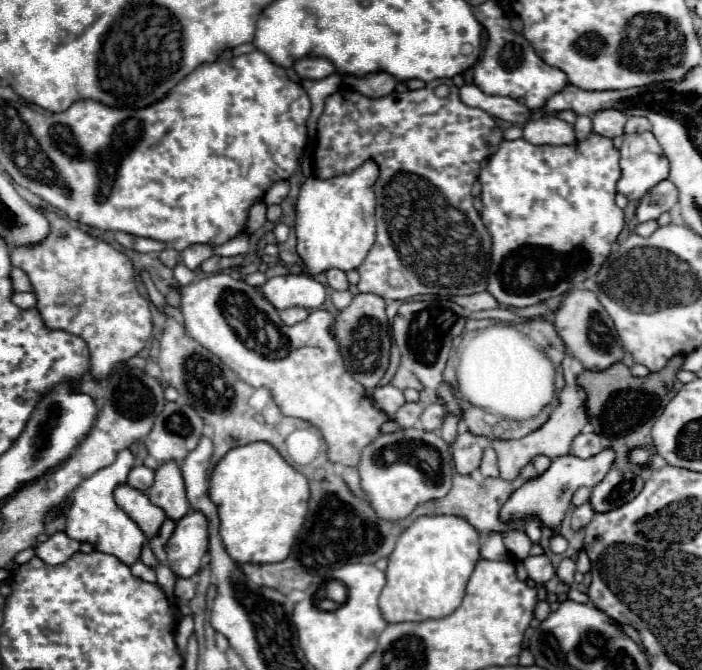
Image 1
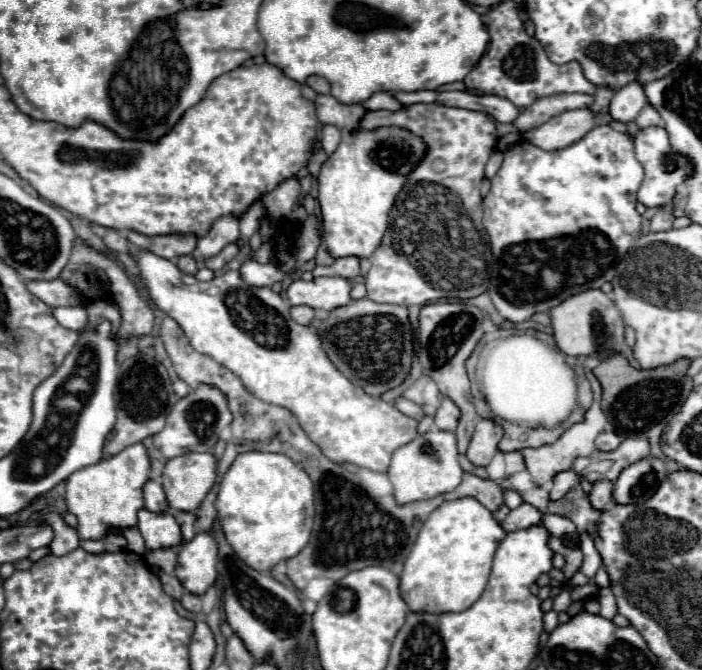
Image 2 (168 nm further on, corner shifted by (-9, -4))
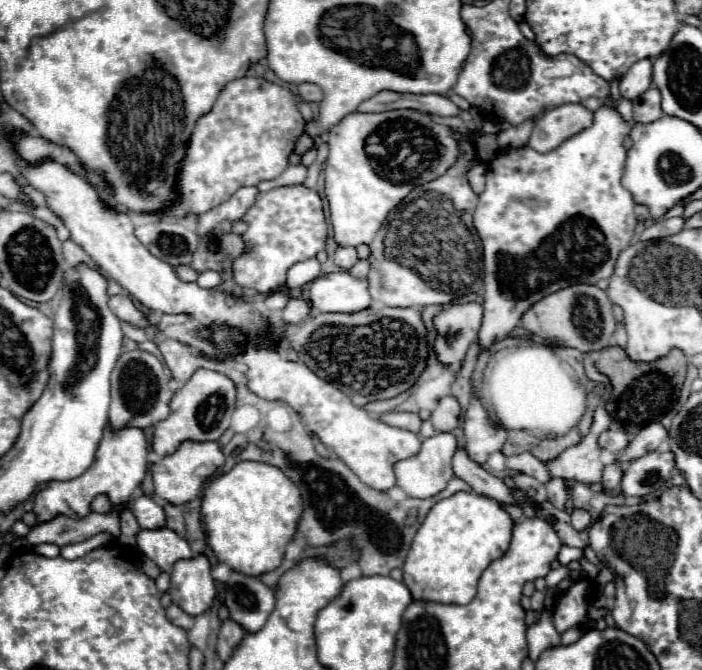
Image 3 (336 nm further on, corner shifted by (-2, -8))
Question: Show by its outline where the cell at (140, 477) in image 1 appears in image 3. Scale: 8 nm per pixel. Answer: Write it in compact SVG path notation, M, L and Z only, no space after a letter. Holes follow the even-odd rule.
M142 495L136 501L132 501L130 509L134 511L134 517L142 529L158 529L166 525L164 509L148 495Z

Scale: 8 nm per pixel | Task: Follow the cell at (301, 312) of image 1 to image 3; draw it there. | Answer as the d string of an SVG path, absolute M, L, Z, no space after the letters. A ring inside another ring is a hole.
M290 299L286 309L282 311L282 319L286 323L300 323L312 317L312 303L306 299Z

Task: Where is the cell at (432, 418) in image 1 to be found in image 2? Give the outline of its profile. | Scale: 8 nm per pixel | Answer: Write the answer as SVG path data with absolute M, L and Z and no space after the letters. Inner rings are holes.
M443 399L441 407L435 413L435 427L443 429L443 431L455 431L457 423L459 423L459 409L451 399Z

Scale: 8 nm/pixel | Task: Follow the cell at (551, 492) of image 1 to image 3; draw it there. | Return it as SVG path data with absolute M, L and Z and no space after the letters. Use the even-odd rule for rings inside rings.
M650 423L630 441L630 445L618 455L618 459L622 463L630 463L632 459L646 455L648 451L656 451L666 439L668 439L668 431L662 427L662 423Z

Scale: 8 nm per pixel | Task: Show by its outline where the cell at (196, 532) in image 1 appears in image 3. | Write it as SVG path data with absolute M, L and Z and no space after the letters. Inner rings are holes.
M200 555L194 559L178 561L172 571L168 593L172 601L190 617L198 617L206 609L210 609L216 597L216 587L210 575L208 559Z

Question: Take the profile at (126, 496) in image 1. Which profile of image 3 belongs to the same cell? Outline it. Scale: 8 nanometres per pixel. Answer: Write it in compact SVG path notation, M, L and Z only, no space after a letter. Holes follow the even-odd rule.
M142 529L138 533L140 551L150 557L162 571L170 573L178 559L190 559L192 551L186 539L176 535L172 529Z

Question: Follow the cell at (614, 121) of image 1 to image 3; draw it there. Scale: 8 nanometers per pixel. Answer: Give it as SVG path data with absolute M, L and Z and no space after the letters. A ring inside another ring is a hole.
M640 59L620 79L620 95L636 99L652 85L652 59Z

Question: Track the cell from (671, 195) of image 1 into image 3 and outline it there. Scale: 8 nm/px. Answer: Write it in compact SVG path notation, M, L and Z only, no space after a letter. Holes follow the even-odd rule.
M672 217L672 219L658 219L650 227L644 229L640 235L640 241L650 241L650 239L662 239L668 235L676 235L678 231L684 229L686 219L684 217Z

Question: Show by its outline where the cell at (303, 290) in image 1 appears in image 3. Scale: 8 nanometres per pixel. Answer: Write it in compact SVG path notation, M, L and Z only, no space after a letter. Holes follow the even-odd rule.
M348 271L314 279L310 285L310 301L324 313L354 313L372 305L368 279L356 279Z

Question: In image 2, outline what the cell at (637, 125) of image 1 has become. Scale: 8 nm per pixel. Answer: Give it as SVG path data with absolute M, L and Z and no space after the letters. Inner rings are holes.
M645 105L645 107L643 107L643 111L637 115L635 123L639 125L639 129L645 129L645 127L659 127L659 125L663 125L659 113L657 113L651 105Z

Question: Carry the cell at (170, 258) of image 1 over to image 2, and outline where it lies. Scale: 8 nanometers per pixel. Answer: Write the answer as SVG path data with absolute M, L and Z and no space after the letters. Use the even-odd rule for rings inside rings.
M181 255L181 259L177 259L177 267L189 275L195 275L195 271L199 269L193 255Z

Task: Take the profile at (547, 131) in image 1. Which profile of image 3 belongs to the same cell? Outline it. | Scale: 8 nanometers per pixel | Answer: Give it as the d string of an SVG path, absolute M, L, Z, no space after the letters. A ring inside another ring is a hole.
M580 103L560 105L556 109L544 113L536 121L534 133L528 139L528 145L540 153L548 153L548 151L556 149L560 143L564 143L566 139L570 139L572 135L590 127L592 119L594 119L594 113L588 111ZM540 133L546 133L546 137L540 139L538 137Z

